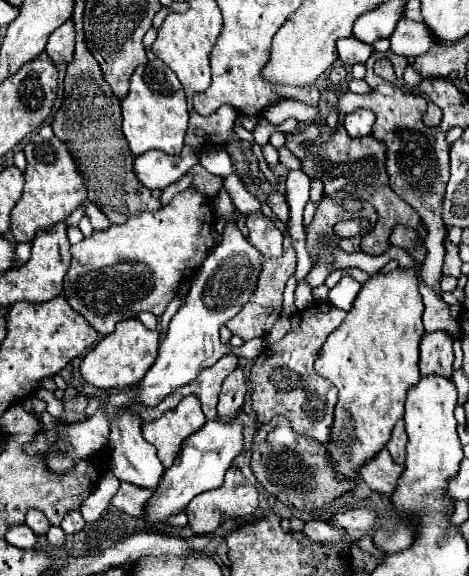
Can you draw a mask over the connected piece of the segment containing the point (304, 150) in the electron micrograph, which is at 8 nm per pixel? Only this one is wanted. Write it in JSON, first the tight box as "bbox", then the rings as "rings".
{"bbox":[286,120,422,256],"rings":[[[318,120],[308,124],[304,132],[286,134],[286,148],[296,158],[300,158],[302,172],[308,174],[310,180],[320,180],[324,184],[324,198],[332,198],[336,192],[344,192],[352,198],[368,196],[368,202],[376,208],[380,218],[374,230],[362,236],[360,248],[366,254],[378,256],[388,250],[388,236],[394,224],[404,224],[410,228],[422,226],[416,210],[410,204],[402,202],[402,198],[398,198],[390,190],[388,174],[386,174],[386,146],[384,142],[378,142],[372,134],[368,134],[366,138],[350,138],[342,124],[338,124],[336,128],[330,128],[324,120]]]}

